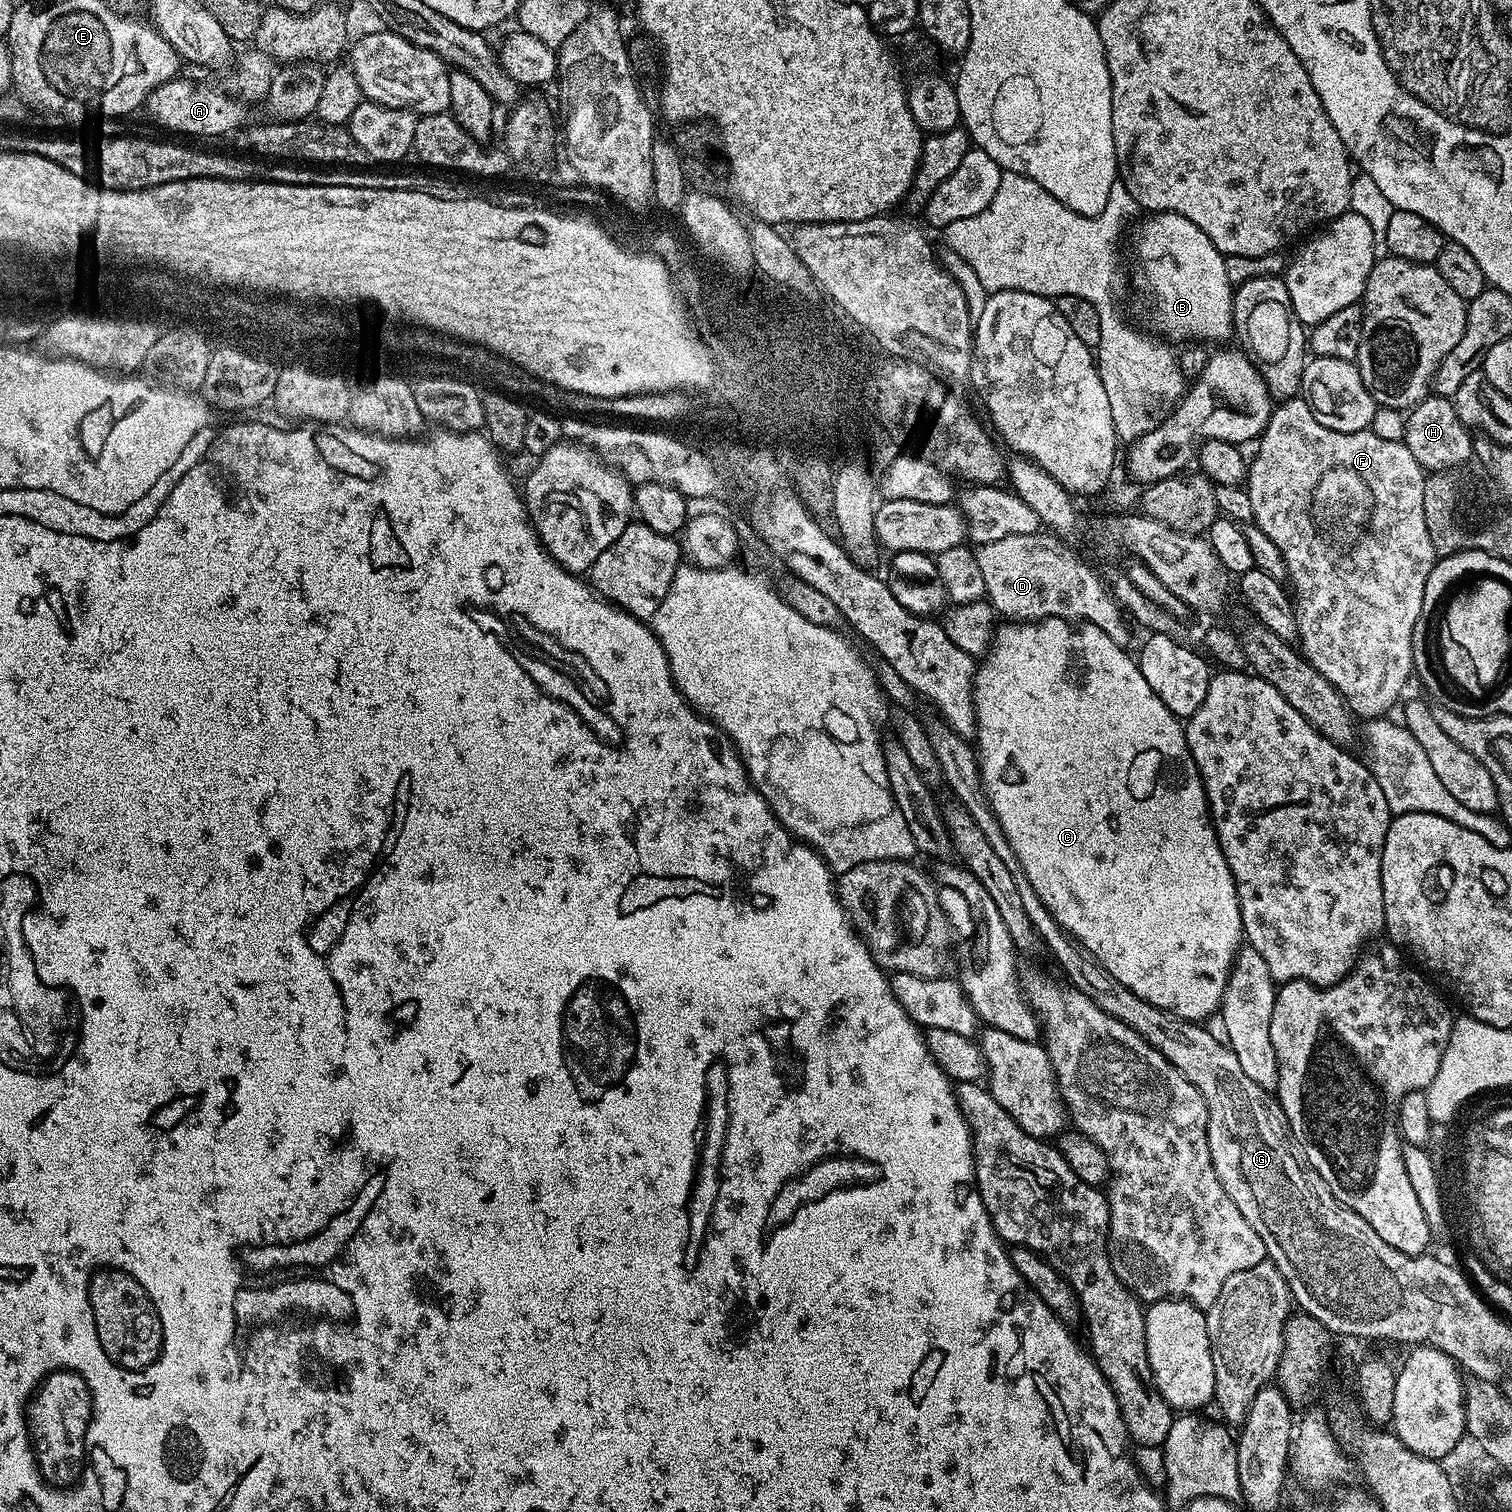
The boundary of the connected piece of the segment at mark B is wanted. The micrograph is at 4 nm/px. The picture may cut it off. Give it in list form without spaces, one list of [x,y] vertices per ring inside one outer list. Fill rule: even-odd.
[[[1157,212],[1143,218],[1132,240],[1132,252],[1136,255],[1136,280],[1152,299],[1155,331],[1165,332],[1160,334],[1172,342],[1211,342],[1231,337],[1234,285],[1226,274],[1224,253],[1182,214]]]

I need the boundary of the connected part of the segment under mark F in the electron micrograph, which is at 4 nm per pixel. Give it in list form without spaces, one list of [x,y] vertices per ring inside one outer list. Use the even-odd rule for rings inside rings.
[[[1293,398],[1277,403],[1272,410],[1272,417],[1264,428],[1263,436],[1255,445],[1256,457],[1251,457],[1248,466],[1246,489],[1251,501],[1254,523],[1261,528],[1278,546],[1288,571],[1287,583],[1296,605],[1296,635],[1298,648],[1304,659],[1344,695],[1348,709],[1357,718],[1380,718],[1396,704],[1396,699],[1404,692],[1408,679],[1413,679],[1412,639],[1414,638],[1414,622],[1418,622],[1422,614],[1422,594],[1426,594],[1426,578],[1430,578],[1430,570],[1437,562],[1434,542],[1430,542],[1430,530],[1426,530],[1426,510],[1422,510],[1422,494],[1424,493],[1424,477],[1426,469],[1416,461],[1414,454],[1402,442],[1386,442],[1386,438],[1378,438],[1371,430],[1362,432],[1339,432],[1330,430],[1314,418],[1308,401]]]

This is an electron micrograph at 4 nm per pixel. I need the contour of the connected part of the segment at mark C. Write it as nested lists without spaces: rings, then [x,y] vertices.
[[[1058,618],[1038,620],[1035,622],[1001,623],[999,627],[997,627],[995,636],[992,638],[992,646],[989,648],[987,656],[983,657],[982,663],[976,669],[976,681],[972,683],[972,697],[974,698],[974,710],[976,711],[974,747],[980,763],[980,781],[984,787],[988,805],[994,810],[994,814],[998,818],[998,822],[1010,842],[1010,846],[1014,846],[1014,854],[1018,854],[1021,873],[1026,878],[1030,878],[1030,886],[1034,886],[1038,898],[1042,898],[1046,910],[1050,910],[1050,914],[1054,914],[1057,922],[1063,926],[1074,939],[1082,942],[1082,946],[1086,946],[1086,950],[1090,950],[1090,954],[1094,954],[1094,958],[1098,958],[1101,966],[1106,970],[1110,970],[1110,974],[1114,974],[1114,978],[1118,978],[1118,982],[1122,982],[1122,986],[1126,986],[1126,990],[1134,990],[1134,994],[1138,994],[1138,998],[1150,1002],[1150,1006],[1160,1008],[1162,1011],[1168,1012],[1180,1020],[1204,1022],[1207,1016],[1215,1017],[1217,1013],[1219,1013],[1221,1004],[1224,1003],[1224,991],[1226,990],[1228,975],[1232,972],[1236,963],[1236,953],[1240,951],[1242,941],[1245,939],[1242,910],[1238,902],[1236,883],[1232,877],[1232,871],[1226,862],[1226,858],[1222,854],[1222,846],[1216,837],[1216,827],[1212,824],[1212,817],[1208,810],[1206,790],[1200,777],[1200,771],[1194,762],[1191,750],[1188,749],[1186,734],[1184,733],[1184,724],[1182,723],[1181,717],[1175,716],[1170,710],[1166,710],[1166,702],[1162,702],[1162,698],[1158,698],[1158,694],[1154,694],[1154,690],[1150,690],[1150,682],[1146,682],[1146,678],[1142,678],[1140,665],[1134,659],[1133,653],[1131,656],[1131,654],[1127,652],[1128,650],[1125,645],[1114,642],[1102,630],[1098,630],[1098,626],[1094,626],[1093,624],[1081,623],[1079,626],[1073,626],[1069,621],[1059,620]]]

